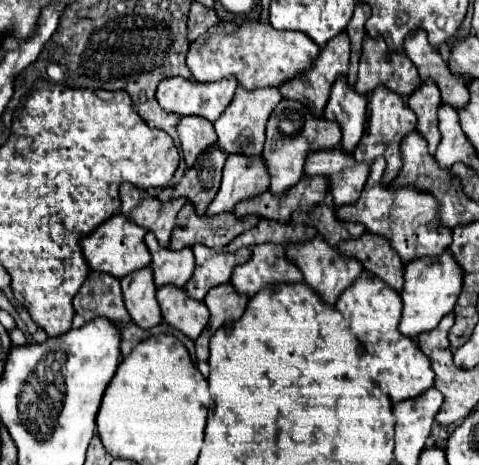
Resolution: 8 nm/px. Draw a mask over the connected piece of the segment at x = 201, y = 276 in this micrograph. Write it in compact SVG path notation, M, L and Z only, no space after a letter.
M197 244L193 248L193 254L195 254L195 272L191 280L185 284L185 292L193 300L203 300L211 288L227 284L231 280L233 270L249 260L251 250L241 248L235 254L231 254L225 250L215 252L207 246Z

